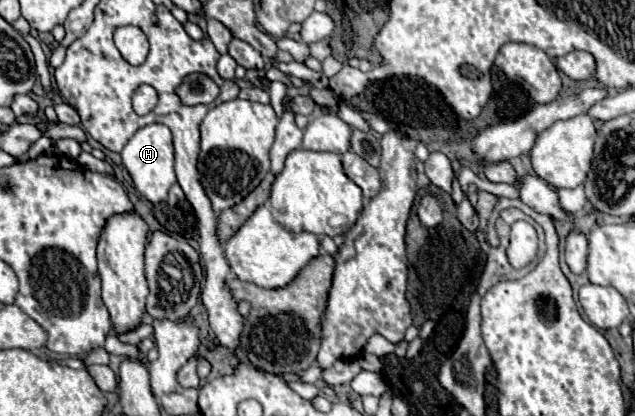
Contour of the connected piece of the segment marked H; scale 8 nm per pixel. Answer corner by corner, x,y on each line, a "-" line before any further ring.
148,124
140,128
124,146
120,152
122,164
126,166
128,174
132,176
136,190
150,200
152,204
164,202
168,198
170,186
176,182
174,176
174,148
172,148
172,134
170,128
164,124

